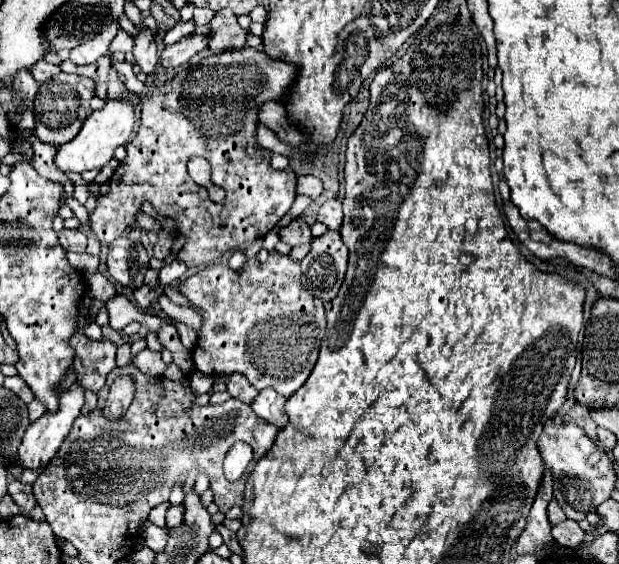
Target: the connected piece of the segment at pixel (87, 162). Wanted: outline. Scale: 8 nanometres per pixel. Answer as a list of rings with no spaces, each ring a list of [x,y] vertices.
[[[107,100],[105,106],[101,110],[95,110],[81,126],[79,134],[69,142],[69,144],[63,144],[55,156],[55,164],[57,168],[61,168],[63,172],[67,170],[73,170],[73,172],[85,172],[85,170],[95,170],[95,168],[101,168],[105,166],[117,146],[123,146],[127,144],[129,136],[133,134],[133,128],[135,128],[135,108],[123,100]]]

